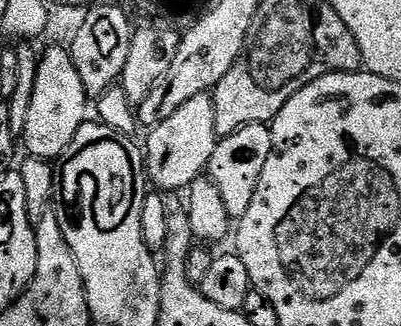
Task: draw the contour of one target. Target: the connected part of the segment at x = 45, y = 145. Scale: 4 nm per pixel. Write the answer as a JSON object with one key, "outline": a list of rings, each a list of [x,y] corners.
{"outline":[[[66,47],[47,48],[41,52],[36,78],[31,85],[33,98],[29,102],[25,134],[21,138],[21,144],[22,147],[23,144],[27,147],[26,155],[55,162],[62,157],[69,142],[73,142],[73,134],[77,134],[77,130],[81,130],[81,126],[88,119],[89,97],[81,82],[81,74],[77,74],[77,66]]]}

